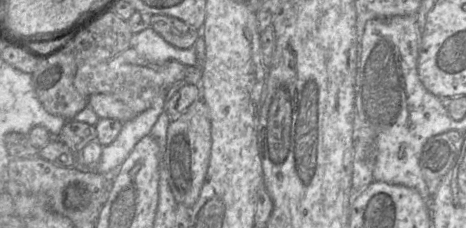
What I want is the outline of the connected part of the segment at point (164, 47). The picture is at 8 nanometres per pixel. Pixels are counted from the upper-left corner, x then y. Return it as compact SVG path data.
M151 27L134 34L131 39L131 47L142 58L152 63L163 64L168 61L178 61L185 66L197 66L194 46L189 49L176 48Z

